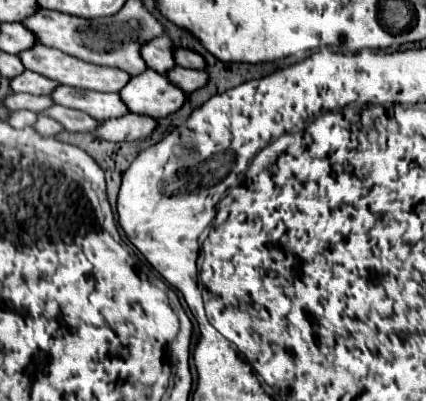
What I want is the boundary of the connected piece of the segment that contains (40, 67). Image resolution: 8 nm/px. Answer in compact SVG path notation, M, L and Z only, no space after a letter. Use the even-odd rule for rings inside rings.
M36 43L34 47L18 53L24 69L30 69L34 73L40 73L48 79L54 79L62 85L70 85L70 87L78 87L78 89L92 89L92 91L102 91L102 93L118 93L130 79L128 73L124 71L118 71L114 67L100 67L100 65L92 65L92 63L86 63L78 57L72 57L72 55L66 55L54 47L46 47L46 45L40 45Z

